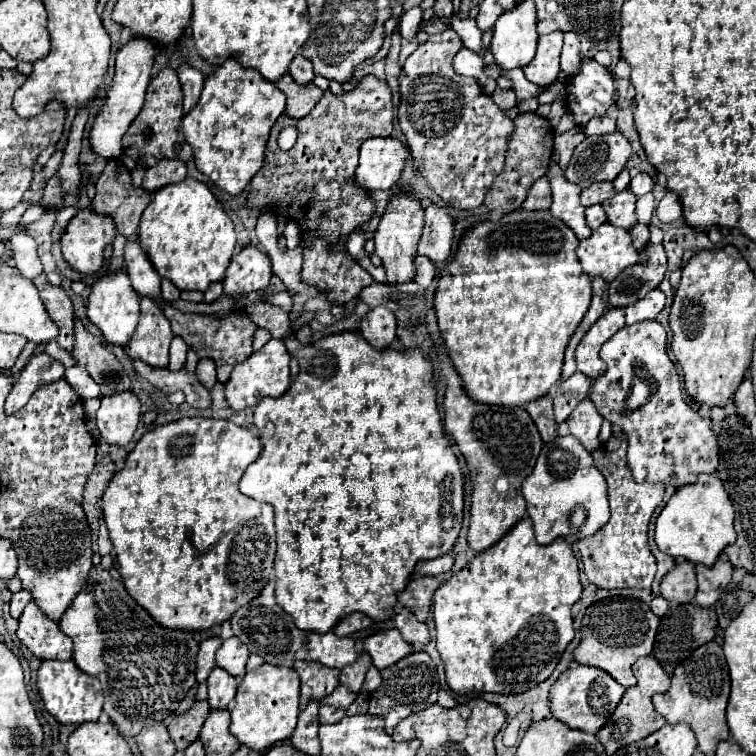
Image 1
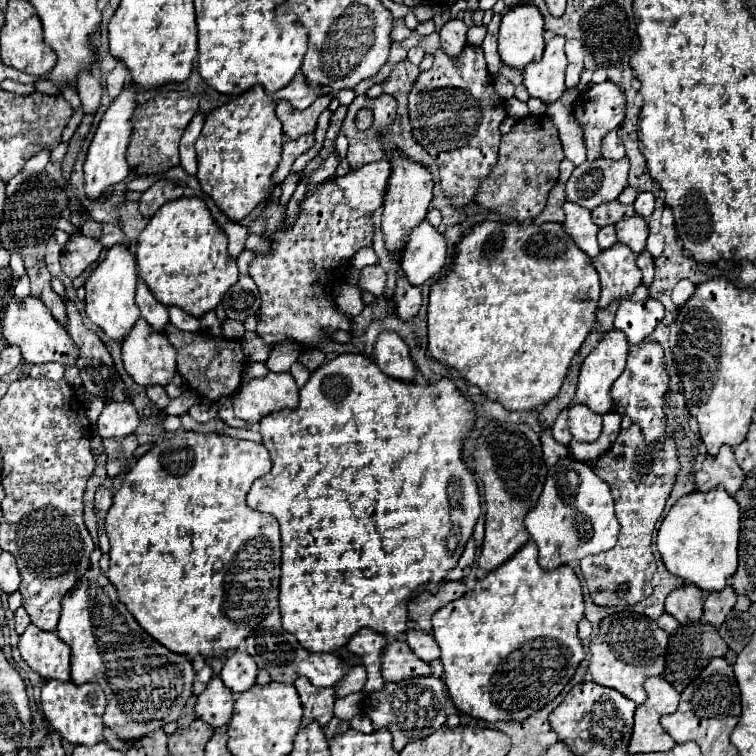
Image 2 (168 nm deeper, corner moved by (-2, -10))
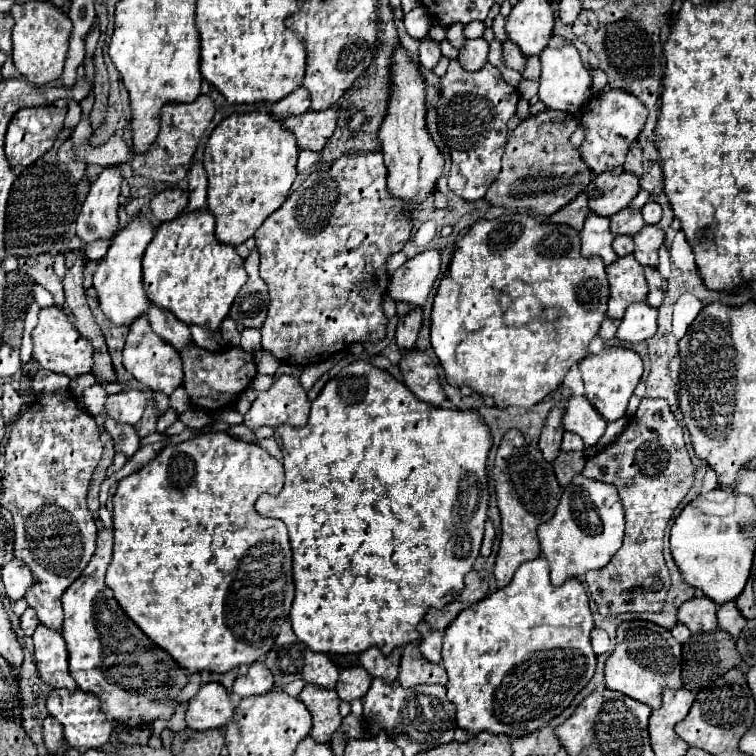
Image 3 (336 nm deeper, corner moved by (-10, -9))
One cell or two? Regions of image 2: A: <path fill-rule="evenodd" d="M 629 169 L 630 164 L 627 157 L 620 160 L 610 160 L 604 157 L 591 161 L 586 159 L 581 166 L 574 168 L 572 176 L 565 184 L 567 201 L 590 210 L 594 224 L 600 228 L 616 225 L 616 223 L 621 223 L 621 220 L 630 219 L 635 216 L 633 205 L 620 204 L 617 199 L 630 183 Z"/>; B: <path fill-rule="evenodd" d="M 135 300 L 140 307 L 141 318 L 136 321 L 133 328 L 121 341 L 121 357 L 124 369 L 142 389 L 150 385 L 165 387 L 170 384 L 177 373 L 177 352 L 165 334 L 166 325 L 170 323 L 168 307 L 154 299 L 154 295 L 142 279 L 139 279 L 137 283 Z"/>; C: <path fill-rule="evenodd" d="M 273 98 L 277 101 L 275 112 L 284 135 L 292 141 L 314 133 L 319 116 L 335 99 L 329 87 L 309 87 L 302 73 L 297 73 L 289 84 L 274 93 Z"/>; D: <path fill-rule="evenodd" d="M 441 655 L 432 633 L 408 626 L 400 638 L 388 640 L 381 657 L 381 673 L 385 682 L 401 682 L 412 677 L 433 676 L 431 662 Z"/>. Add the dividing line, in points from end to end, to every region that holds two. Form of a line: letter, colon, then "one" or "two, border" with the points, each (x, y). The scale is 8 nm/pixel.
A: two, border (617, 199), (600, 203), (590, 210)
B: two, border (141, 316), (156, 331), (164, 333)
C: two, border (330, 93), (321, 94), (309, 106), (300, 110), (284, 99), (277, 101)
D: two, border (400, 637), (419, 659), (429, 665)

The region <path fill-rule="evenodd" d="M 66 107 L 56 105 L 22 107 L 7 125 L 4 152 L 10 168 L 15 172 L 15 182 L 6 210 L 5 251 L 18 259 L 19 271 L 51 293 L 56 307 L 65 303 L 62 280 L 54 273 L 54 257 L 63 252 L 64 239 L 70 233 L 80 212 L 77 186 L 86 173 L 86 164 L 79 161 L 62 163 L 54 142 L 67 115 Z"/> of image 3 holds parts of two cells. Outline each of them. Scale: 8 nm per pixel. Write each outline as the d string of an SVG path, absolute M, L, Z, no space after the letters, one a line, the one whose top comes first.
M54 104L22 107L16 111L7 125L4 142L6 160L16 175L36 162L46 152L52 150L56 137L58 137L58 133L62 129L67 112L66 107L60 108Z
M58 149L46 152L15 176L14 185L7 203L5 251L18 259L19 271L28 275L33 282L51 293L56 307L65 303L62 280L54 273L54 257L63 252L64 239L70 233L70 223L74 223L80 212L77 202L77 186L86 173L86 164L79 161L62 163Z

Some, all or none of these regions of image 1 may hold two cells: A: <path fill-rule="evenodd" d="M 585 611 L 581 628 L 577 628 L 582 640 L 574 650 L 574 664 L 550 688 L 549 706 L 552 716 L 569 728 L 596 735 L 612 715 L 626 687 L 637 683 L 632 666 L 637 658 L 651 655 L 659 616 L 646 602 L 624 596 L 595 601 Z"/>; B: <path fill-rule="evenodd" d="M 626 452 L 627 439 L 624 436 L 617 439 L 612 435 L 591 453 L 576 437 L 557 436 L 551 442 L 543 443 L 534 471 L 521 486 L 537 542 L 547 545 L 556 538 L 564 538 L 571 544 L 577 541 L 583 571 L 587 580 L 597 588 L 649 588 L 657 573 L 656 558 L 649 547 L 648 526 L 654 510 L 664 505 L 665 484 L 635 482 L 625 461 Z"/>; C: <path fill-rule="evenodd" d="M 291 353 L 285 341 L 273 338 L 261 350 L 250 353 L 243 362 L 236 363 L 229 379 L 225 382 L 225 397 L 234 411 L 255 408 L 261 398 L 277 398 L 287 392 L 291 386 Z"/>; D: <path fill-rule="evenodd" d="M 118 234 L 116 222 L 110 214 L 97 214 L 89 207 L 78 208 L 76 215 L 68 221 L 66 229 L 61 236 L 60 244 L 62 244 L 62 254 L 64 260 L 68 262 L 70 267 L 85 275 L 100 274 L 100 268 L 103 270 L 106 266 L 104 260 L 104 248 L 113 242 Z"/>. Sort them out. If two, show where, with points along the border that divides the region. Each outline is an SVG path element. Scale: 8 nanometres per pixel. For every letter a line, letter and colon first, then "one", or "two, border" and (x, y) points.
A: two, border (574, 664), (579, 663), (599, 667), (625, 687)
B: two, border (591, 453), (593, 464), (606, 483), (610, 516), (607, 522), (592, 534), (576, 540)
C: one
D: one

